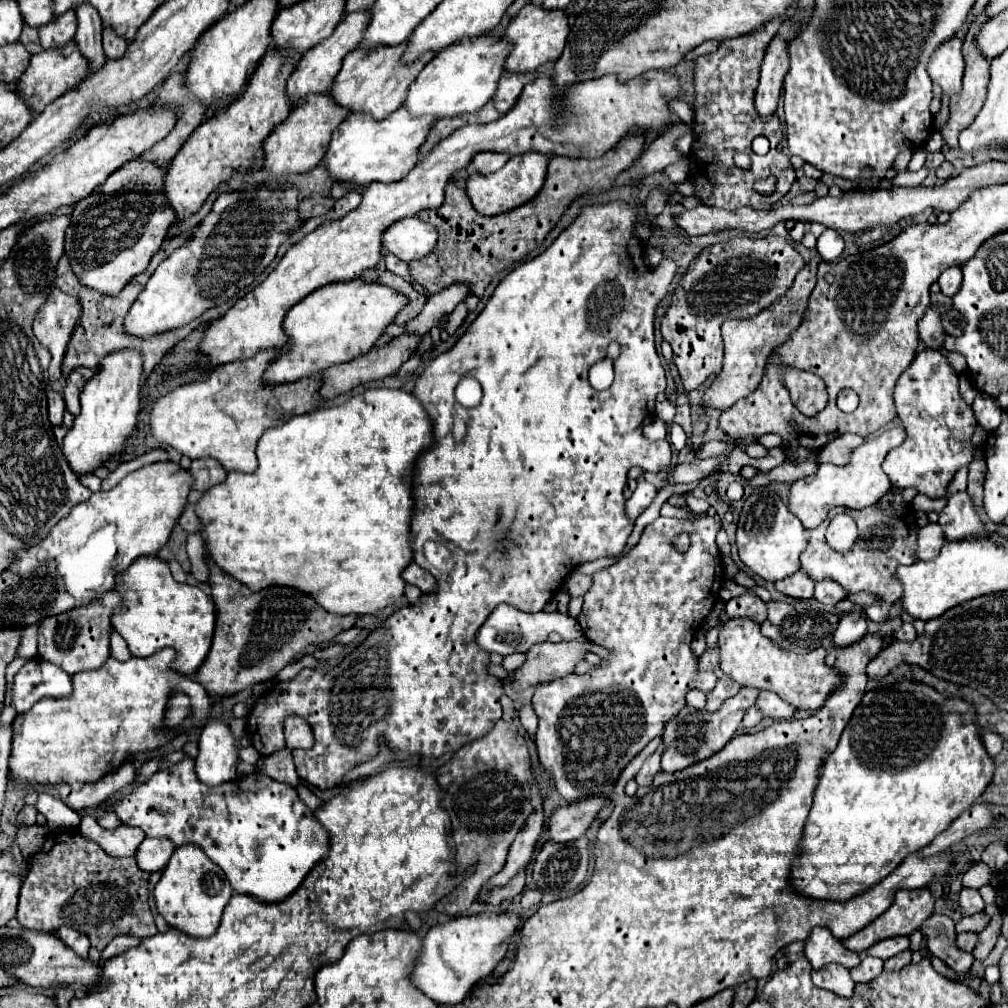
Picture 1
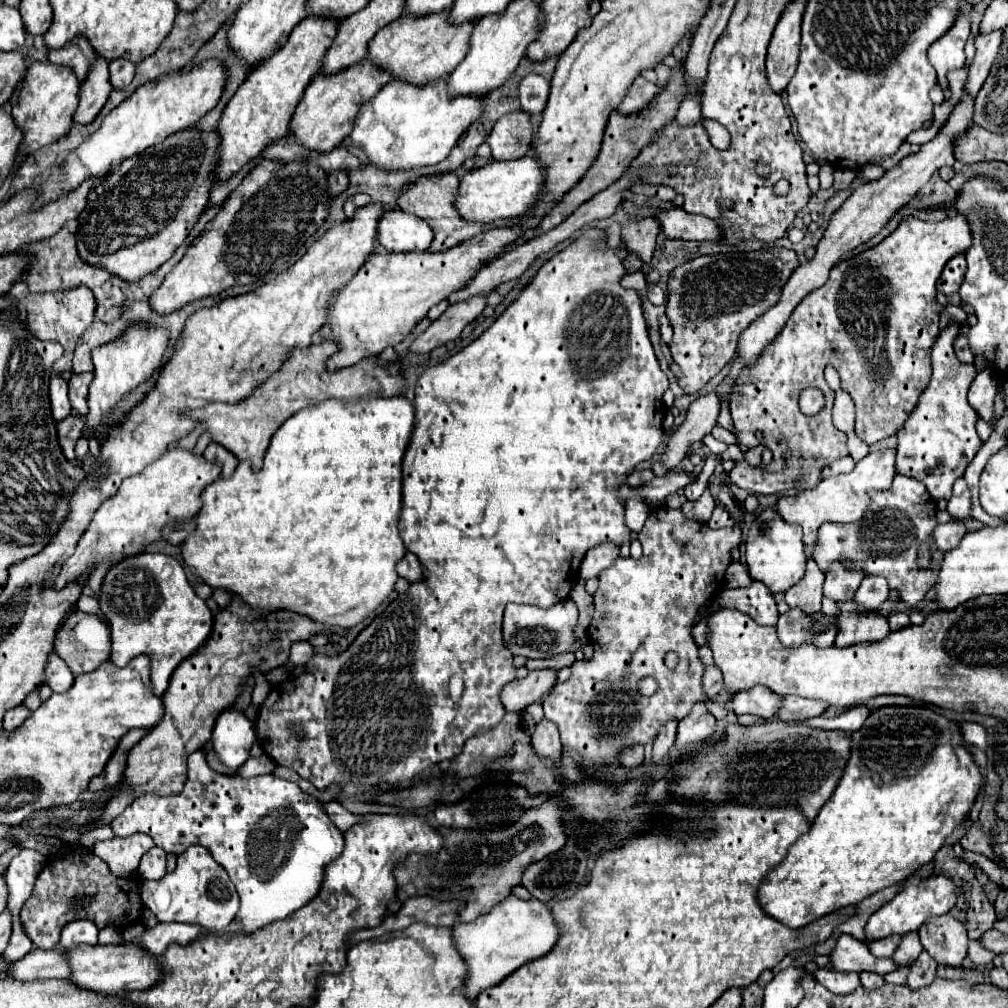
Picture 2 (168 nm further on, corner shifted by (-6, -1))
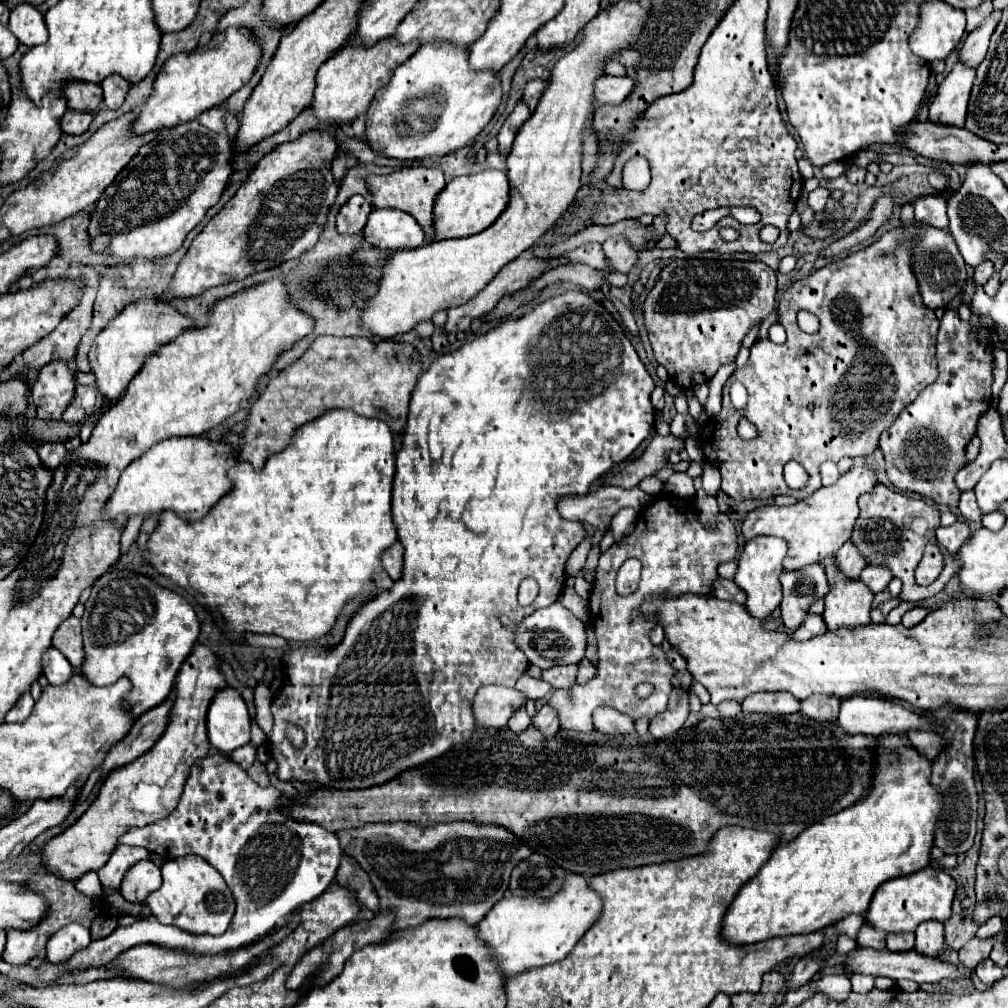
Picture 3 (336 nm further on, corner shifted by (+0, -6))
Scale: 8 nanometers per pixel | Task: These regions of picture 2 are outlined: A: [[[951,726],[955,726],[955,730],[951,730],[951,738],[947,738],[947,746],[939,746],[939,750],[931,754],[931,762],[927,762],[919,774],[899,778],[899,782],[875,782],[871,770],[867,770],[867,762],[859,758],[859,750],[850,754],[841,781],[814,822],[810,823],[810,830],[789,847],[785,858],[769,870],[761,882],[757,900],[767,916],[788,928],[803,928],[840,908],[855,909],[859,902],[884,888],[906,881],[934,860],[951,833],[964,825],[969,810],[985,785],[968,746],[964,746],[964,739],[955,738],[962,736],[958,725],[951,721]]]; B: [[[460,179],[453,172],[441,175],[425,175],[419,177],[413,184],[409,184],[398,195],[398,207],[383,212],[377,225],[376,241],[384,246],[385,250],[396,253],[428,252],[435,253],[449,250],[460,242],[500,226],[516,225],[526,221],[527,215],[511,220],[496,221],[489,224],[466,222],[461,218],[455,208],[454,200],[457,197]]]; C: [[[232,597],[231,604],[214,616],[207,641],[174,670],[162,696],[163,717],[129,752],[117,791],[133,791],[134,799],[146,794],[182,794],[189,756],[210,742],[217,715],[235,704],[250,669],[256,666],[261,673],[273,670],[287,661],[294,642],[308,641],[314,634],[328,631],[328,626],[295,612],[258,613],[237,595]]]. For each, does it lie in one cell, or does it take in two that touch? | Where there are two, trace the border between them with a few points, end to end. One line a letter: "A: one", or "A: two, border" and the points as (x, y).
A: one
B: two, border (397, 208), (414, 213), (432, 230), (433, 237), (428, 249)
C: one

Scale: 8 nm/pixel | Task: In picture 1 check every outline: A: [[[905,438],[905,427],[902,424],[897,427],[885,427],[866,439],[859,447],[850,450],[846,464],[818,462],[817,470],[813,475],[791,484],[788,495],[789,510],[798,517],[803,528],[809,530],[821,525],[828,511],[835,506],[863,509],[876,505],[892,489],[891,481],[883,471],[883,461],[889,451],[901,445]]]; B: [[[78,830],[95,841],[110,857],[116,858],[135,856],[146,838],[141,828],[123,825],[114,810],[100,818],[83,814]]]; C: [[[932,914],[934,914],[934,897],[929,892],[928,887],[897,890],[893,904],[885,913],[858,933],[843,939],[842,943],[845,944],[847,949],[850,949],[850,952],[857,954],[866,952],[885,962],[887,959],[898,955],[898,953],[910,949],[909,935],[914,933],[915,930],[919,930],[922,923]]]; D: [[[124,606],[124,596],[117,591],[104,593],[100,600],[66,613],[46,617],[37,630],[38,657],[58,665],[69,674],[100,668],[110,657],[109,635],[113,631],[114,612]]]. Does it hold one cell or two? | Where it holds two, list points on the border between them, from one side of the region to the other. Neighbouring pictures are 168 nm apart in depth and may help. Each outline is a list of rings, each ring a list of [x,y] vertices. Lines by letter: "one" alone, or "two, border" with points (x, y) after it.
A: one
B: two, border (98, 818), (97, 821), (105, 828), (112, 828), (122, 824)
C: two, border (908, 936), (897, 935), (884, 938), (865, 951)
D: one

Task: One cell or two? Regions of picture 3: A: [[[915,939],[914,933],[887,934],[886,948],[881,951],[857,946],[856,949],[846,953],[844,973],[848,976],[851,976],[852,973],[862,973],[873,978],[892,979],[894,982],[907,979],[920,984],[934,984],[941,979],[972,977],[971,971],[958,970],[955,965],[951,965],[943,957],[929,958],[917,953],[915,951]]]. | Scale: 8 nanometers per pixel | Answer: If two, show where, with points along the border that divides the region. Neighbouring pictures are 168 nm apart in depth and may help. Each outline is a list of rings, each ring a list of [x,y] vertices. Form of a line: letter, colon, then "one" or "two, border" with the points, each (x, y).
A: two, border (886, 948), (890, 951), (904, 951), (914, 948)

